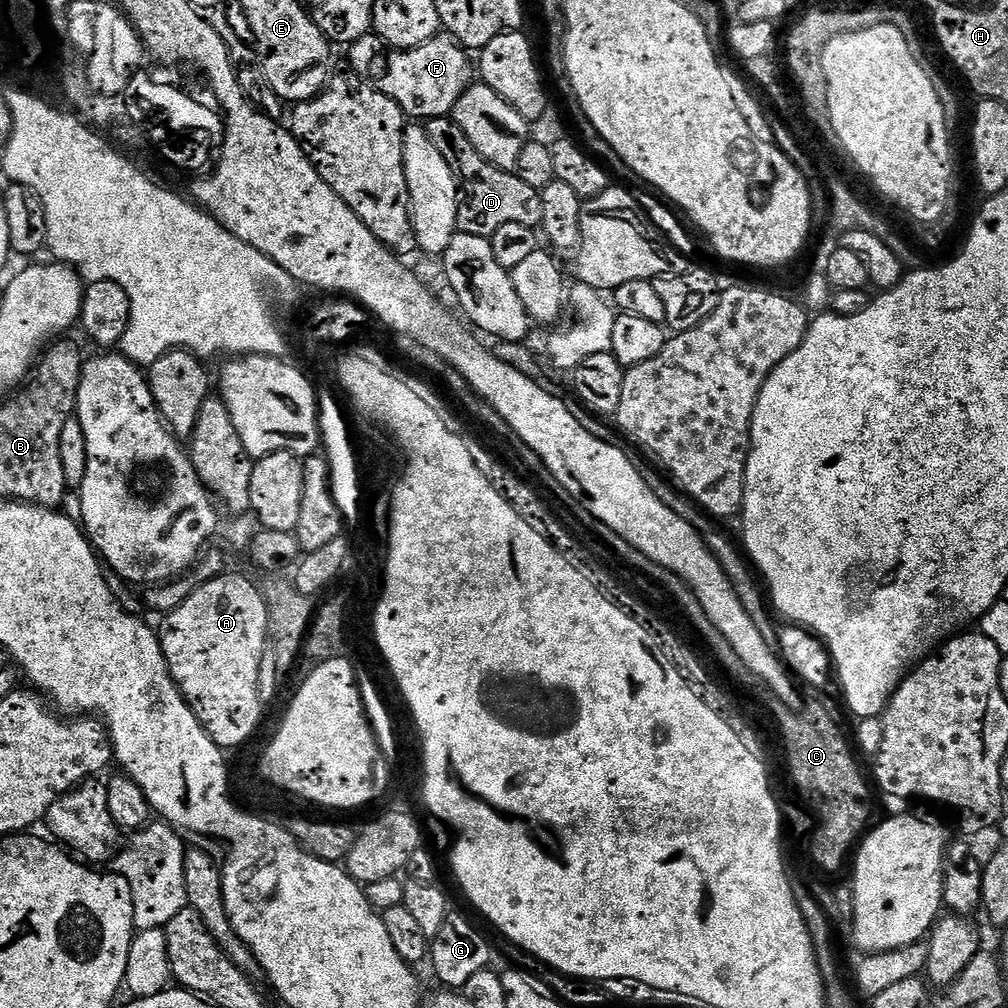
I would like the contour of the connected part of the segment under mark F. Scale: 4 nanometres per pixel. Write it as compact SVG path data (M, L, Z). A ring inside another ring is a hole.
M369 34L358 38L358 42L354 42L347 52L352 63L351 71L386 94L386 98L398 102L405 117L416 122L451 117L458 98L462 98L474 80L474 64L468 61L469 53L453 36L447 34L437 34L422 42L422 46L407 50L391 48L380 36Z

